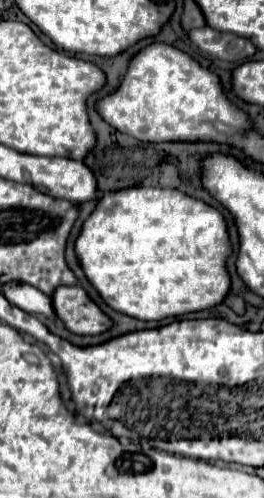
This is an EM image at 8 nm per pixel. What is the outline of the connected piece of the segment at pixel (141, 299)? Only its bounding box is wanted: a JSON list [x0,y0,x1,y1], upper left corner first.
[77,187,231,321]

